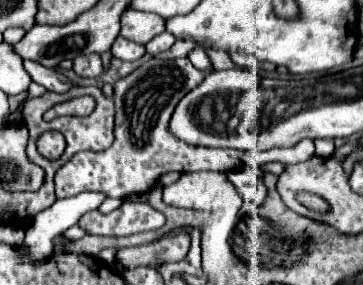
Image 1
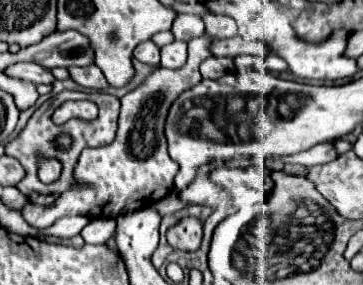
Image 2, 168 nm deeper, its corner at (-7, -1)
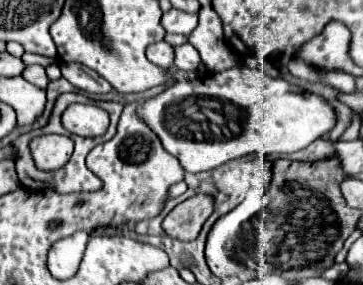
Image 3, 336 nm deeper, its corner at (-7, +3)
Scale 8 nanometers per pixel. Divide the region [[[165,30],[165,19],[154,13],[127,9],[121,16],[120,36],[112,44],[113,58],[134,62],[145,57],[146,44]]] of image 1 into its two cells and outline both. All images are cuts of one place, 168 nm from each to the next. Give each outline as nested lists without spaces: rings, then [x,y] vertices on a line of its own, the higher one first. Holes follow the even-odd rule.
[[[127,9],[121,16],[120,36],[142,45],[165,30],[165,19],[154,13]]]
[[[118,36],[115,43],[112,44],[111,52],[113,58],[127,62],[134,62],[147,54],[145,45],[121,36]]]

